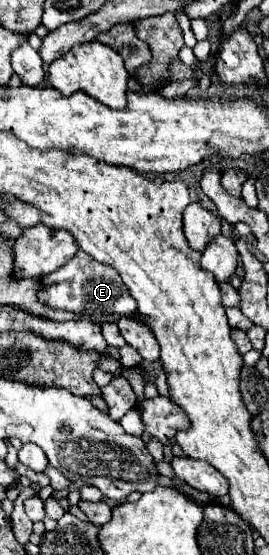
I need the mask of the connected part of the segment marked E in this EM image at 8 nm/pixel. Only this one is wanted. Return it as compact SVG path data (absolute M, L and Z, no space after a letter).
M79 251L61 269L43 277L41 281L43 281L43 289L39 291L39 301L51 309L71 311L75 315L89 317L91 321L93 319L99 321L103 315L135 313L135 299L131 299L131 295L127 295L127 289L123 287L119 273L113 267L91 261L91 257L85 255L83 251Z

